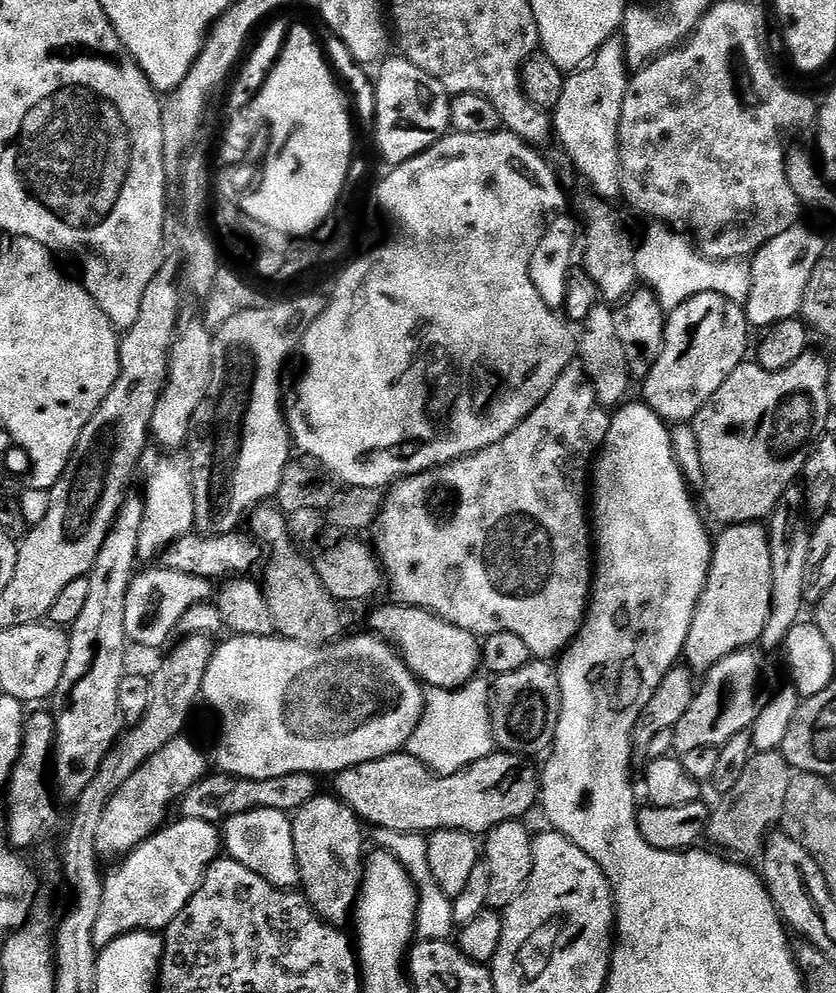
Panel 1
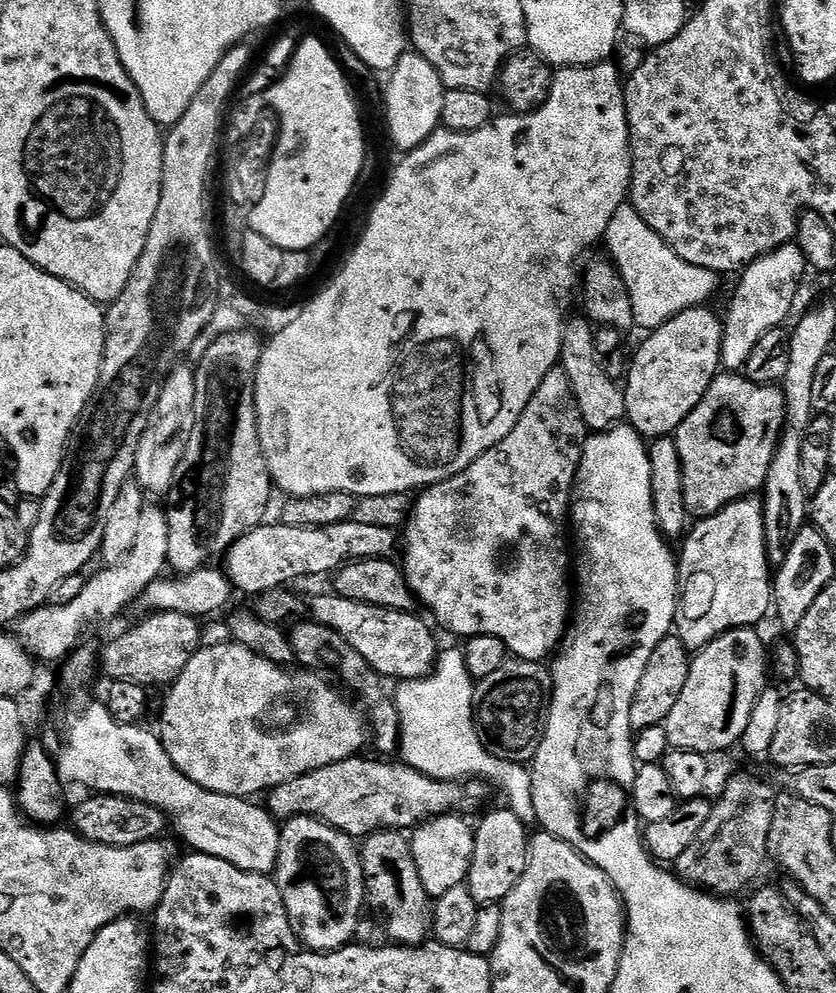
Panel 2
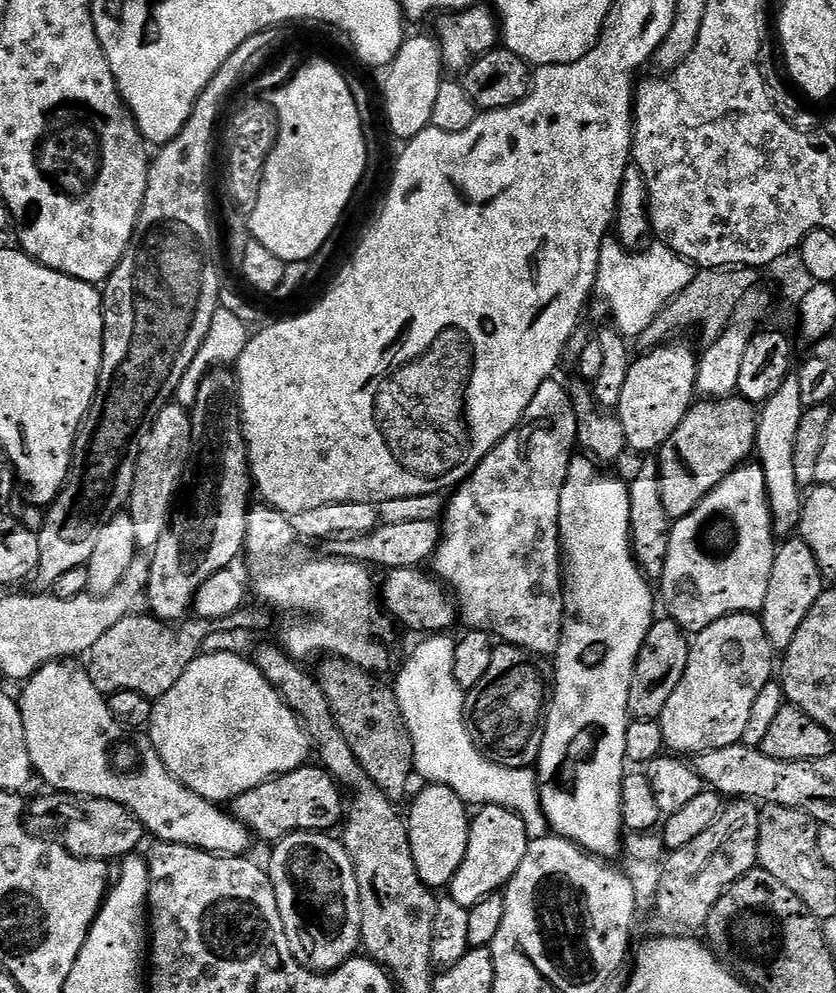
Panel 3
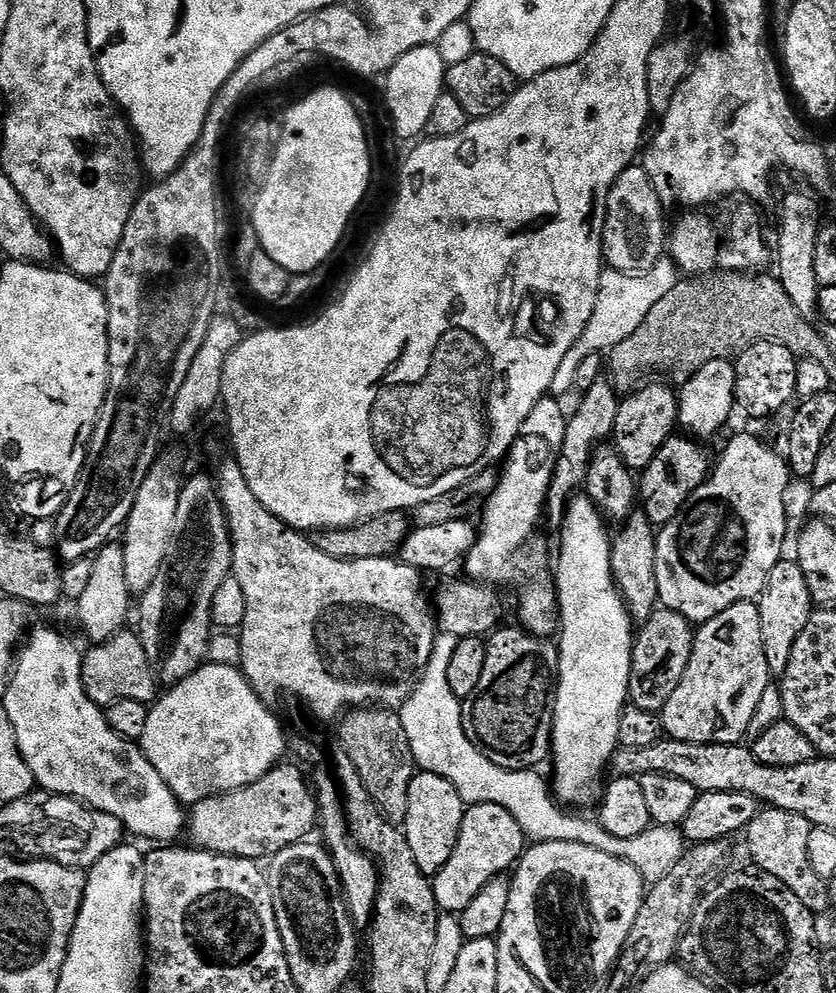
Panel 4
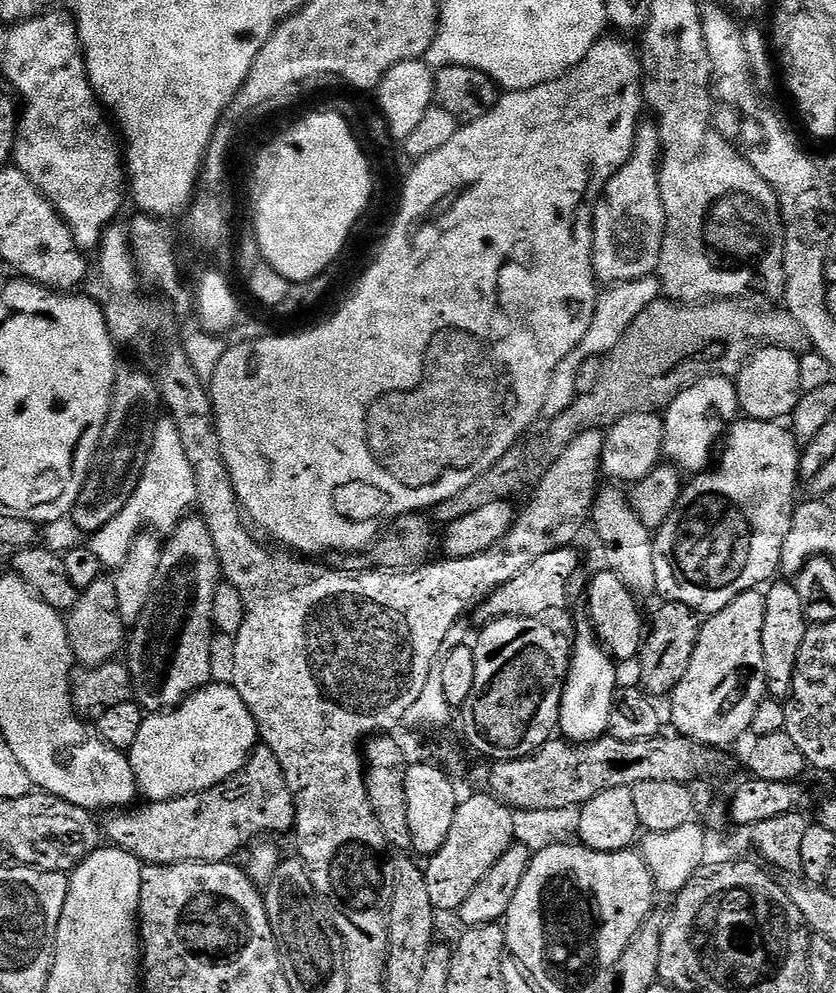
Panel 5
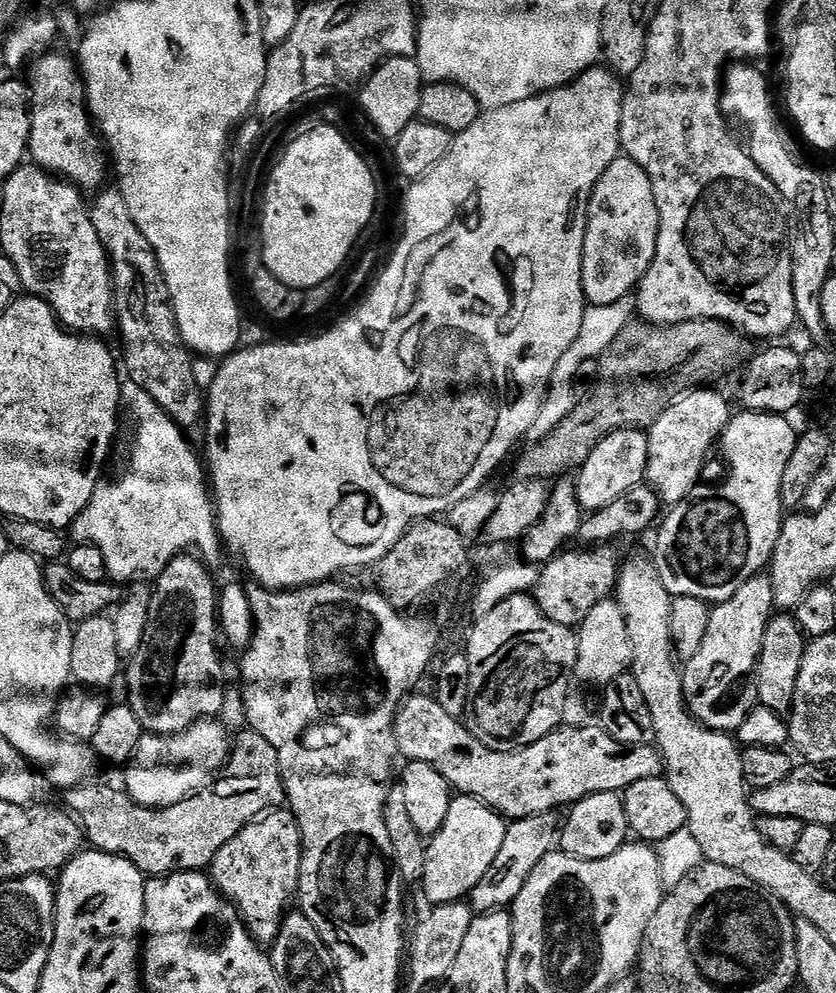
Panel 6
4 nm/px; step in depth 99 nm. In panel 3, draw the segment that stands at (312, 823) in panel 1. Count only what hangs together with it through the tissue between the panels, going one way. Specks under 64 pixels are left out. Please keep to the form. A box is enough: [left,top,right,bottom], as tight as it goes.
[266,832,360,972]

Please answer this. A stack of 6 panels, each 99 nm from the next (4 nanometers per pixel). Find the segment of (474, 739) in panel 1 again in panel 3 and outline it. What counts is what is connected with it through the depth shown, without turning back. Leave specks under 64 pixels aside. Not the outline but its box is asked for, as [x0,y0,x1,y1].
[394,634,550,841]

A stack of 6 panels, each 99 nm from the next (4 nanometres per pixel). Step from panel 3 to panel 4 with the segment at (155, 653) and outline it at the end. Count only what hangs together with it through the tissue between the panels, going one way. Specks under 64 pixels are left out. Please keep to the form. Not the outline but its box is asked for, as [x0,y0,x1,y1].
[81,630,158,707]

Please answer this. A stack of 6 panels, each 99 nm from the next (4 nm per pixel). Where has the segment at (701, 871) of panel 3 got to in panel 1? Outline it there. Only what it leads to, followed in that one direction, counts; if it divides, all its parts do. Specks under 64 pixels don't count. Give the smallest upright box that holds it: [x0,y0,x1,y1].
[707,750,794,862]

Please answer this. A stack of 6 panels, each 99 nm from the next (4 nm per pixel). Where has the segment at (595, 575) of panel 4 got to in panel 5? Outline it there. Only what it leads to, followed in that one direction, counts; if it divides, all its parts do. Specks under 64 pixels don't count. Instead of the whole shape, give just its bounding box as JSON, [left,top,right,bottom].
[560,630,618,744]

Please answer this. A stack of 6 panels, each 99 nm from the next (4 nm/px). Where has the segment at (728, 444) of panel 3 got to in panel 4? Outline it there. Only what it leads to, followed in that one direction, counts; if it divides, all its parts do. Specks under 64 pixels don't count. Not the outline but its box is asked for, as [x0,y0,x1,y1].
[638,434,710,526]

